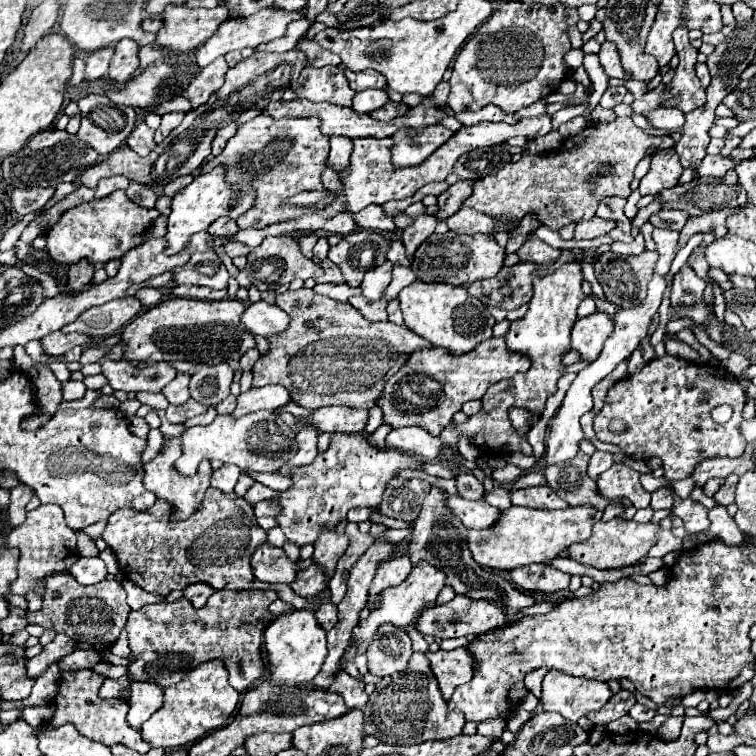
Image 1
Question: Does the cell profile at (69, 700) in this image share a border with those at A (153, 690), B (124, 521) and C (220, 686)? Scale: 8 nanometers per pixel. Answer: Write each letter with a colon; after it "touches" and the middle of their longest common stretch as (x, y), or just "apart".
A: touches (127, 720)
B: apart
C: touches (144, 739)

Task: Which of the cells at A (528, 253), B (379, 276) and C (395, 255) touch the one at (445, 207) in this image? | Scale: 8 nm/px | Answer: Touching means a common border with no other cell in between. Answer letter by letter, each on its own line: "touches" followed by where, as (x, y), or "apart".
A: apart
B: apart
C: apart

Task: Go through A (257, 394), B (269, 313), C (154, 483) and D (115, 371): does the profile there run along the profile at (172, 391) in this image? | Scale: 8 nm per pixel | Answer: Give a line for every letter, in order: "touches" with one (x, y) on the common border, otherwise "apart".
A: apart
B: apart
C: apart
D: touches (168, 381)

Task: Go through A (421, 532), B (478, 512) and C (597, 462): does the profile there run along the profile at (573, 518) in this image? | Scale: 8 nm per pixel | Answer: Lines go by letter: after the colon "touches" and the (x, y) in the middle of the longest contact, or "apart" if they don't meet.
A: touches (475, 560)
B: touches (487, 527)
C: apart

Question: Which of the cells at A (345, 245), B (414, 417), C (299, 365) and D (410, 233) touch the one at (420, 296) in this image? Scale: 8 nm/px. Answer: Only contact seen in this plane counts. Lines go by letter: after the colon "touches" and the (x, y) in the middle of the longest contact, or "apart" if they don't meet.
A: apart
B: touches (465, 352)
C: touches (418, 335)
D: apart

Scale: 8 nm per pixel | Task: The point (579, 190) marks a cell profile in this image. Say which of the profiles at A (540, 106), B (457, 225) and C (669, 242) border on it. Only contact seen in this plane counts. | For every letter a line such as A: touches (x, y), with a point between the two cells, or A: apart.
A: apart
B: touches (481, 212)
C: apart

